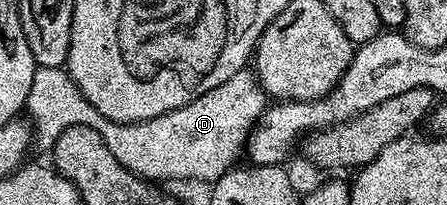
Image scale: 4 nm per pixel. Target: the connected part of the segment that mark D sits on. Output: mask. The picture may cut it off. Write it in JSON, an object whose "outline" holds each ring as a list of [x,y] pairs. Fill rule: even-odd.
{"outline":[[[36,68],[25,104],[35,147],[51,153],[55,140],[70,126],[86,125],[102,136],[103,142],[126,170],[148,182],[160,180],[208,180],[215,182],[232,171],[245,151],[249,130],[268,104],[264,89],[249,69],[239,71],[221,86],[207,91],[194,102],[158,118],[140,123],[115,123],[98,113],[76,84],[67,69]],[[236,160],[236,161],[235,161]]]}

